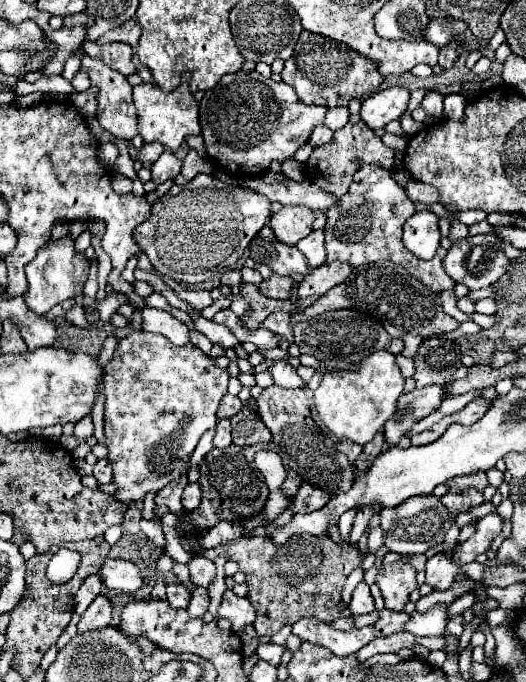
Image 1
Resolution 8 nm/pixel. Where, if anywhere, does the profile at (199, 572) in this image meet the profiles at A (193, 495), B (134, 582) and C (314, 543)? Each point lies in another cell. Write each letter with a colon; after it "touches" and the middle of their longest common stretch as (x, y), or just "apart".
A: apart
B: apart
C: touches (206, 557)

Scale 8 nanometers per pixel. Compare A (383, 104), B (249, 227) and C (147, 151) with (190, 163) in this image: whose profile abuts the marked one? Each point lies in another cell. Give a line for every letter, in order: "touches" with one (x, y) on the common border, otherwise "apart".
A: apart
B: touches (193, 178)
C: apart

